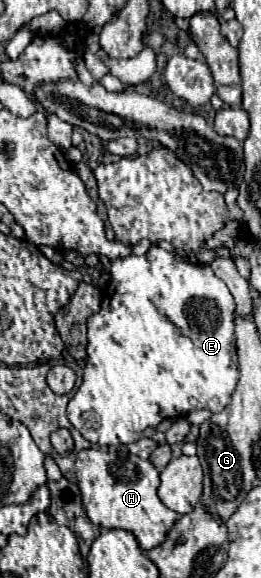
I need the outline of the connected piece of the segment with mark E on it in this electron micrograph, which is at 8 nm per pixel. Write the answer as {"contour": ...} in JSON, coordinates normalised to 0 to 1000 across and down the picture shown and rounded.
{"contour":[[[579,426],[571,436],[548,439],[548,443],[502,439],[487,446],[441,450],[425,457],[418,474],[425,474],[425,484],[395,498],[387,533],[379,533],[379,540],[364,540],[333,554],[333,588],[341,588],[333,592],[333,630],[326,630],[326,640],[318,640],[318,661],[310,661],[303,675],[287,678],[287,685],[264,692],[264,702],[257,702],[264,730],[349,768],[456,772],[456,768],[525,765],[556,754],[586,754],[602,734],[632,723],[693,723],[701,716],[716,716],[732,709],[770,709],[770,706],[793,706],[808,713],[847,713],[885,696],[885,682],[893,682],[893,675],[908,668],[908,657],[916,657],[908,602],[900,581],[893,581],[893,571],[900,571],[900,519],[893,519],[877,498],[862,495],[862,488],[824,478],[805,458],[716,457],[716,453],[686,450],[678,443],[663,443],[655,436],[640,436],[609,426]]]}

